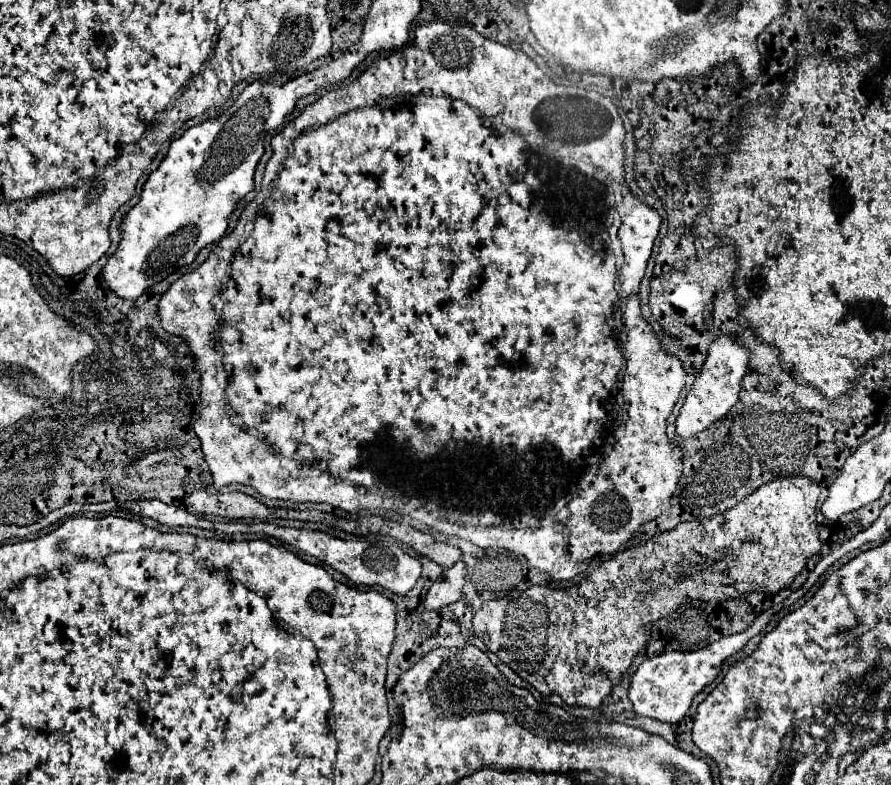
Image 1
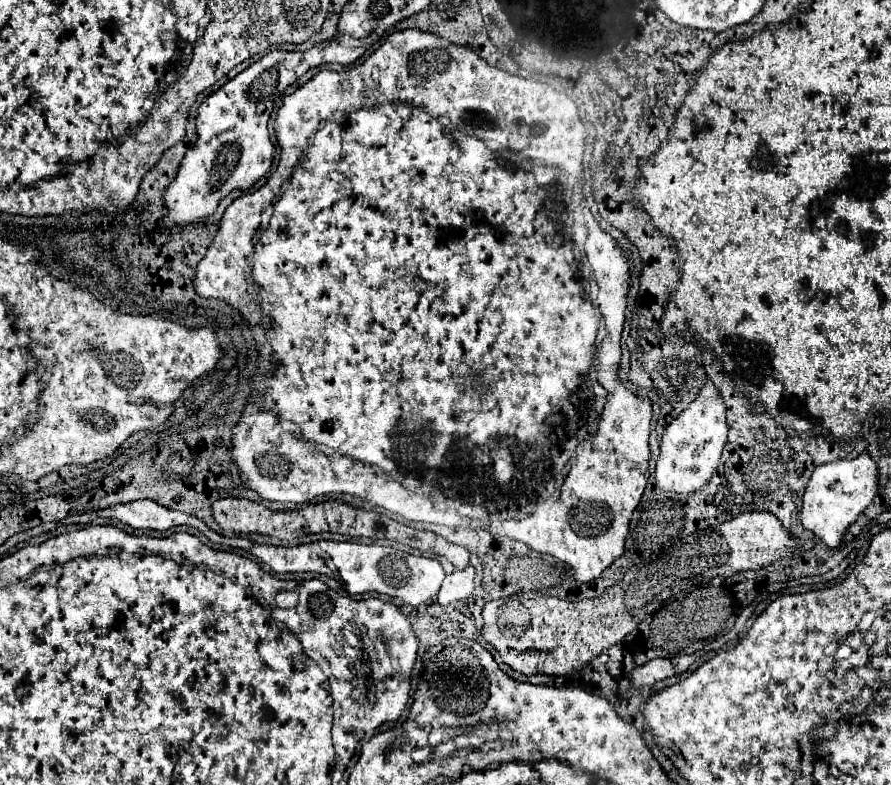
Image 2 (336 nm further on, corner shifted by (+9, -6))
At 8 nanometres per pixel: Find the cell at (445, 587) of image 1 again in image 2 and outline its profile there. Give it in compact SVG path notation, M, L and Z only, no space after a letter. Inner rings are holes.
M468 565L466 569L458 569L450 575L446 575L440 591L438 591L438 603L450 605L454 601L470 597L474 591L474 567Z

